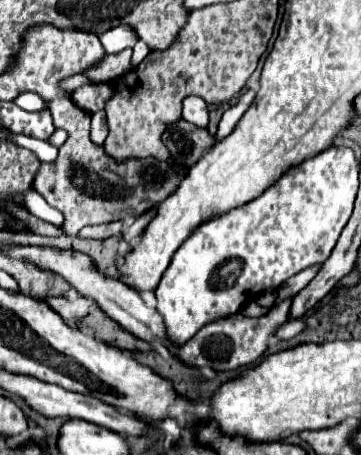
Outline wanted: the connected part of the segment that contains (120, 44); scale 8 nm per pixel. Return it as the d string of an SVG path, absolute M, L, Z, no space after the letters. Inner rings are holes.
M116 26L116 28L100 34L100 42L108 54L118 54L124 48L132 48L138 42L138 36L128 26Z

